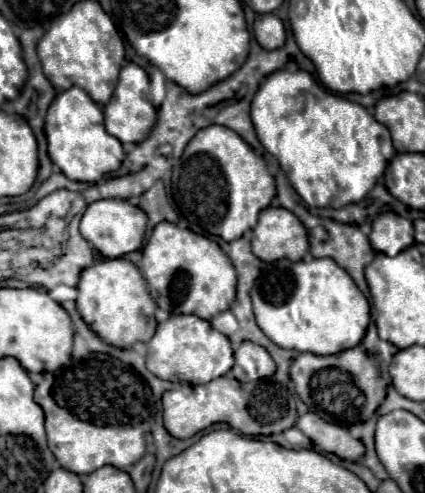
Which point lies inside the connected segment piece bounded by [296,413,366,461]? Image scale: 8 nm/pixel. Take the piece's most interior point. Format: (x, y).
(331, 438)

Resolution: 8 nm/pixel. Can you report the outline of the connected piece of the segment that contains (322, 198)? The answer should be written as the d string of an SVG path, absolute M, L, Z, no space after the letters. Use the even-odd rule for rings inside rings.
M282 69L268 75L252 99L252 123L264 149L280 161L280 167L288 175L292 187L310 207L338 209L348 203L362 201L366 193L376 185L378 177L382 177L388 161L396 153L388 129L378 123L374 115L366 111L366 107L326 91L314 81L308 71L292 73Z

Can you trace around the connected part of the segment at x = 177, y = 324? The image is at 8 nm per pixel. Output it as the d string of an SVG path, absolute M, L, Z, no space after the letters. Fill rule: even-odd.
M172 315L164 323L158 323L154 337L146 343L146 367L156 377L166 381L208 383L228 373L234 365L230 339L212 329L210 321L196 315Z

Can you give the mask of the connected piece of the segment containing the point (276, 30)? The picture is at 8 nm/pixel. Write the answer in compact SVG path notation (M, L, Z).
M258 15L256 23L254 23L254 35L256 41L264 47L264 49L278 49L284 45L286 33L284 33L284 25L278 17L274 15Z

